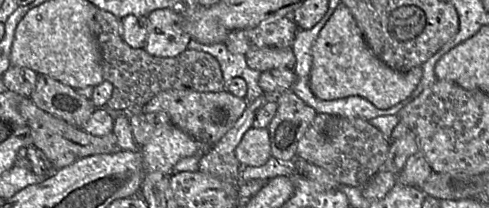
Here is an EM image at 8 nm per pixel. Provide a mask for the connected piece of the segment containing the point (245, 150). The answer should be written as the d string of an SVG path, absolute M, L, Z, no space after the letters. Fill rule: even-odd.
M250 128L235 149L235 156L243 166L262 166L271 157L267 128Z

